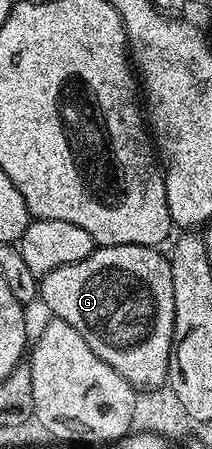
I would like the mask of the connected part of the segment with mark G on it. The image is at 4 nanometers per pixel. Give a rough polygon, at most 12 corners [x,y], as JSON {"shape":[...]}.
{"shape":[[97,247],[39,299],[134,389],[166,386],[175,289],[156,247]]}

